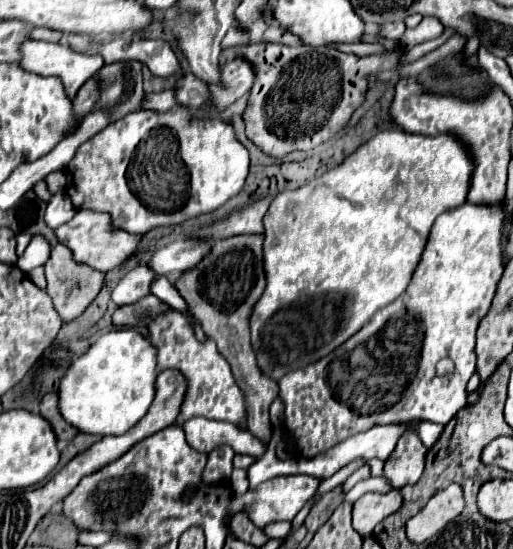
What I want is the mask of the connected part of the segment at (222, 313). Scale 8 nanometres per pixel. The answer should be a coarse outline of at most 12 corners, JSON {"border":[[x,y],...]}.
{"border":[[263,234],[217,240],[177,280],[271,438],[279,386],[261,374],[249,320],[265,288]]}

